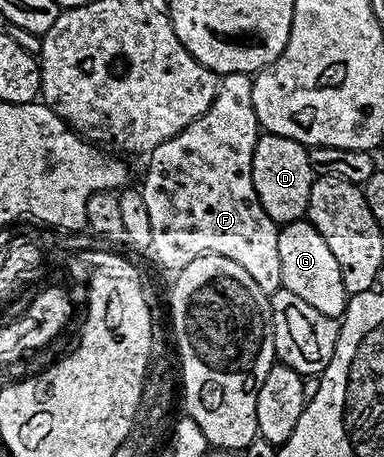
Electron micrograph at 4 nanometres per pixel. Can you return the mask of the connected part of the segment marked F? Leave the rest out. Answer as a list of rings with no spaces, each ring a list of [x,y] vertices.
[[[225,74],[219,79],[216,87],[216,95],[210,104],[210,108],[198,119],[191,122],[182,132],[175,134],[170,140],[158,144],[154,148],[150,157],[147,159],[148,171],[144,174],[144,186],[142,193],[146,200],[146,213],[150,215],[150,232],[152,233],[151,257],[156,257],[156,262],[164,270],[178,272],[190,264],[190,260],[198,260],[202,256],[226,256],[226,260],[234,260],[234,264],[239,264],[243,270],[262,288],[266,295],[277,294],[282,288],[282,264],[278,260],[278,236],[280,235],[280,226],[269,214],[262,208],[258,200],[258,192],[254,188],[252,179],[252,161],[254,160],[254,148],[256,141],[260,139],[262,127],[258,116],[254,112],[254,96],[252,95],[252,78],[247,74]]]

